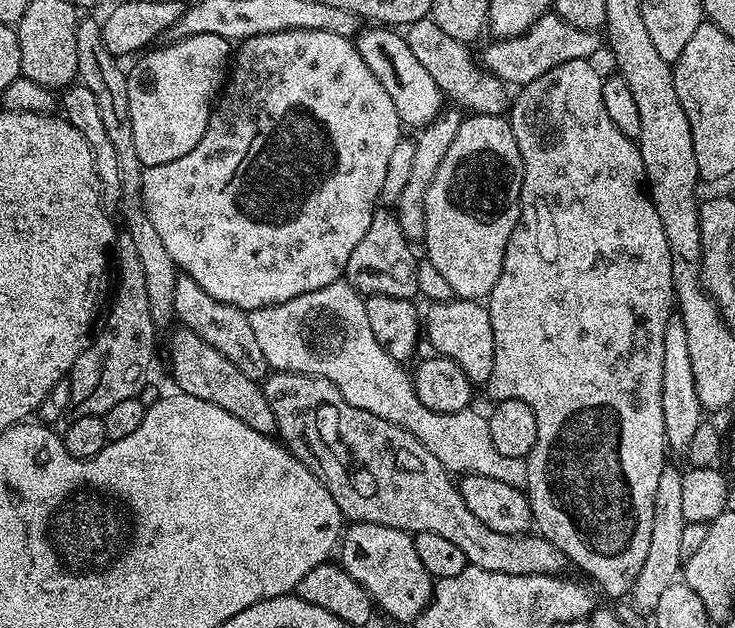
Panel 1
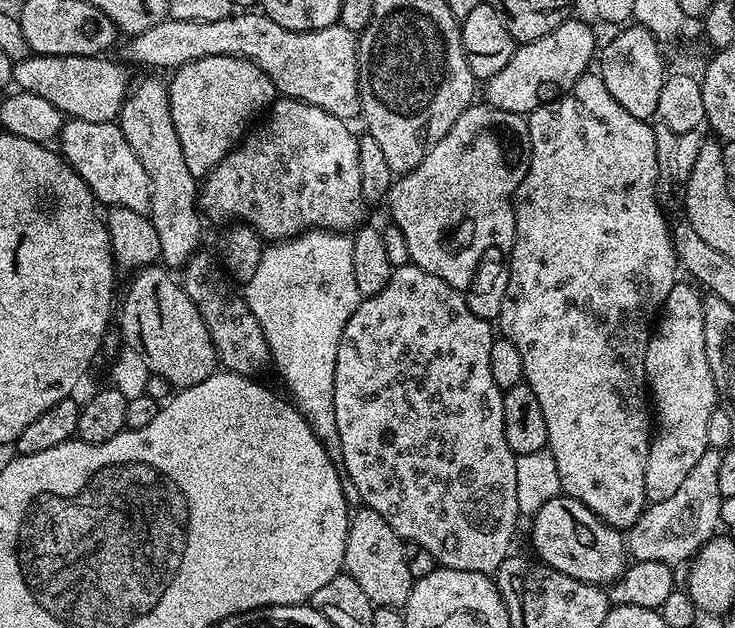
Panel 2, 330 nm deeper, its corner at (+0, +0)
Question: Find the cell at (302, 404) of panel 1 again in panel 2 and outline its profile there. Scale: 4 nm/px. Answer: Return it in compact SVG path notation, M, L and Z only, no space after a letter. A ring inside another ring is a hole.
M205 250L197 251L189 258L182 269L182 283L190 302L198 306L198 314L202 314L202 322L206 322L206 330L210 330L210 342L214 342L219 363L227 371L236 372L239 376L259 377L272 364L270 346L266 342L266 334L262 334L262 326L258 318L250 310L247 300L239 291L232 292L234 284L218 263L217 257Z

